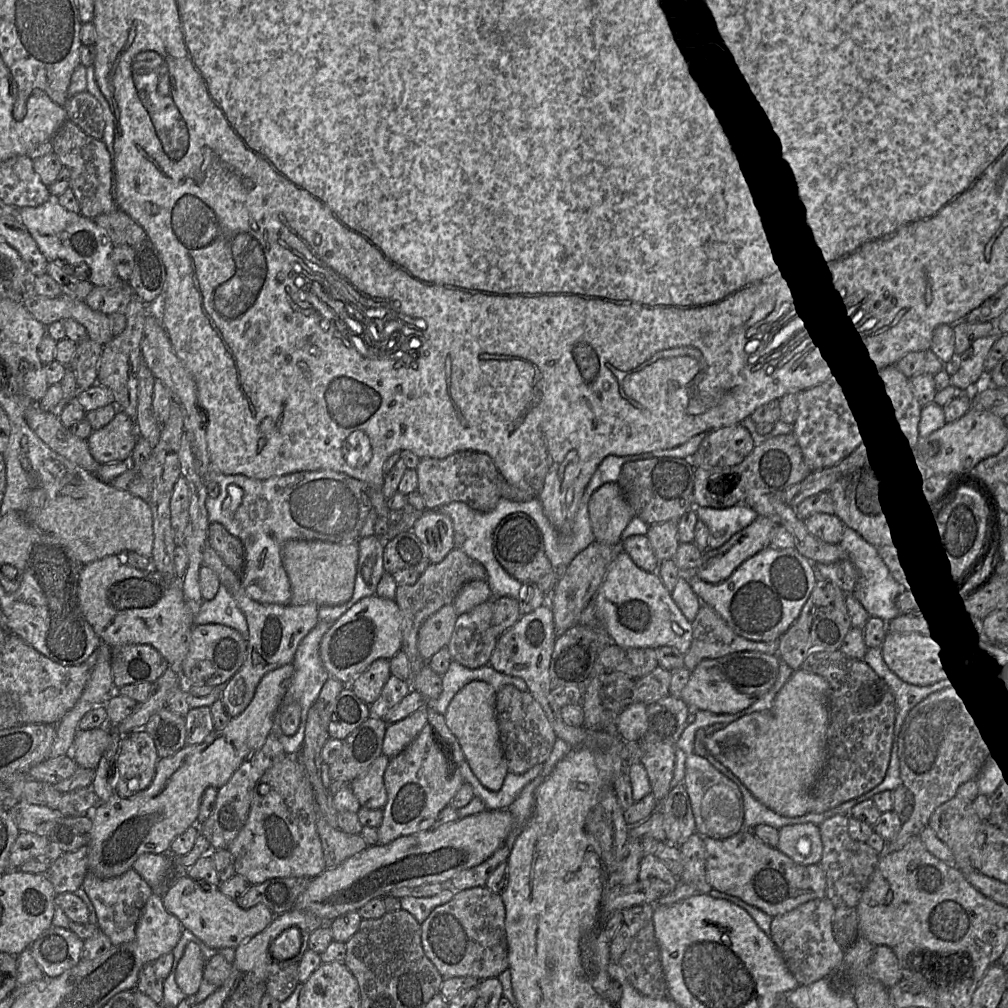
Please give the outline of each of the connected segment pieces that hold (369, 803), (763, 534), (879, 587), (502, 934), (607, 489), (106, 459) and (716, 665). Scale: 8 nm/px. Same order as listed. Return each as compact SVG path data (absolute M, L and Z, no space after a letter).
M381 754L369 768L350 782L350 787L361 807L383 809L388 796L384 785L384 773L391 758Z
M758 516L720 548L704 551L694 574L711 584L725 581L745 561L770 546L770 534L777 525L768 517Z
M844 528L843 539L839 545L846 551L847 559L859 572L858 589L854 591L853 596L861 603L870 618L880 618L886 623L896 619L898 617L897 600L900 593L881 562L880 552L857 532L847 528Z
M485 886L455 892L449 902L436 907L421 923L421 943L444 979L474 977L481 981L498 977L508 969L505 906L500 894Z
M606 483L593 493L589 515L596 542L622 543L622 533L635 516L617 483Z
M118 409L107 425L91 432L87 442L91 455L101 465L128 462L137 438L135 422Z
M756 651L736 652L717 659L705 659L692 671L687 685L680 694L690 712L700 710L715 714L734 714L740 712L774 685L778 673L779 657Z

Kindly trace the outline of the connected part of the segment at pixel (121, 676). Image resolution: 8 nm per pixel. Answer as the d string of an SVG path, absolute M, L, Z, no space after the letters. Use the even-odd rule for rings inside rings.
M148 644L112 647L112 672L116 691L129 684L156 682L170 667L165 657Z

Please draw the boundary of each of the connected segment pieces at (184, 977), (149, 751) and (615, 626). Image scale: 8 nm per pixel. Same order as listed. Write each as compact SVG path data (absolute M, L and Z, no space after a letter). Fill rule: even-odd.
M189 942L181 957L175 980L178 987L186 995L196 995L203 980L206 961L200 947L195 942Z
M144 729L124 735L117 757L115 794L130 797L152 782L160 757L153 738Z
M624 550L609 566L595 595L596 616L611 641L623 648L671 646L685 655L692 642L692 624L664 586L658 573L640 569Z

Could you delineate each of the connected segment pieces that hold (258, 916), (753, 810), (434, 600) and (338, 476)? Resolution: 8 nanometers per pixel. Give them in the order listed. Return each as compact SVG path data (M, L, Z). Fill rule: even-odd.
M186 873L174 878L169 889L162 896L166 910L175 915L183 927L196 935L205 945L214 948L237 948L240 944L262 932L275 915L264 904L249 909L238 906L235 899L223 894L219 888L206 891L197 880Z
M737 783L737 786L742 794L743 800L743 829L751 831L758 825L768 825L776 829L780 829L784 826L808 823L819 826L825 820L835 815L840 815L848 809L864 802L864 799L860 796L820 814L807 813L800 817L787 818L776 814L761 804L741 783Z
M455 548L437 564L430 564L413 585L397 586L395 601L401 611L402 648L407 655L412 671L416 676L427 663L418 649L418 632L424 621L444 605L452 604L464 585L471 581L486 581L488 573L478 561L467 556L460 548Z
M211 461L209 468L209 477L205 475L203 479L207 482L215 481L219 486L219 494L216 497L211 497L207 489L205 506L208 512L208 520L209 523L220 523L230 534L242 541L245 549L245 566L241 574L241 583L250 598L266 604L290 604L291 584L281 559L282 548L289 540L319 540L339 544L358 542L359 559L353 594L349 601L341 605L320 607L318 614L320 621L333 624L359 600L375 595L377 585L385 573L383 566L385 547L375 534L360 538L360 531L366 517L373 508L370 489L366 483L334 470L300 471L268 479L255 479L241 474L222 474L212 466ZM372 553L376 553L376 562L371 567L370 580L366 582L362 575L362 569Z

